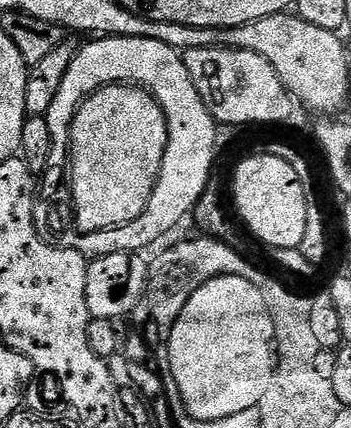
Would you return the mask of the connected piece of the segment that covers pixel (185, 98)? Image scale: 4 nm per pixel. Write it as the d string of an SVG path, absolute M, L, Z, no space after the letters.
M103 35L85 41L88 42L81 49L77 48L73 52L72 61L62 75L62 83L58 83L54 103L50 103L46 114L52 151L56 155L69 152L68 136L72 133L74 115L80 109L81 103L104 85L138 85L155 97L168 121L168 146L162 159L160 177L156 180L156 189L153 192L156 194L156 201L150 199L148 204L148 225L140 220L136 221L136 229L121 225L124 233L116 233L112 241L104 241L104 255L144 251L147 245L157 244L161 240L160 229L164 229L164 225L172 226L172 217L184 221L198 203L204 188L207 187L208 178L214 173L212 160L218 154L215 143L218 123L210 115L206 103L202 103L202 95L198 87L194 87L190 71L186 71L183 56L177 50L166 47L166 43L141 37Z

